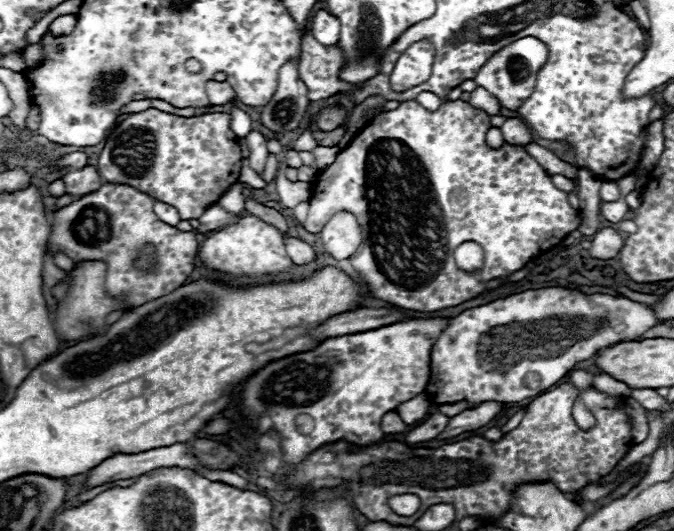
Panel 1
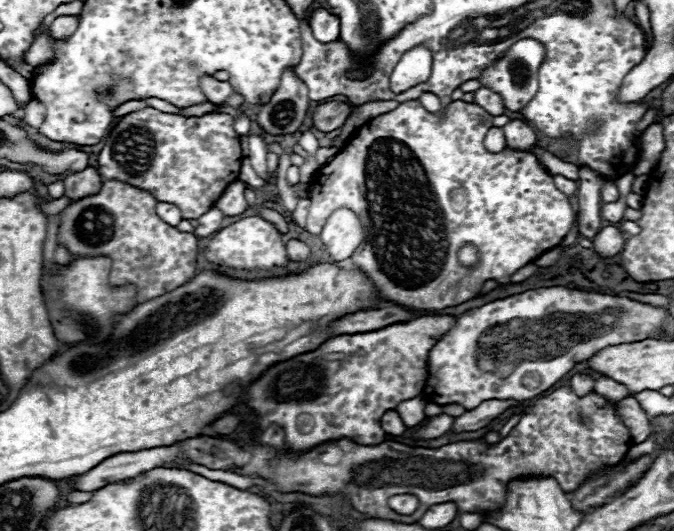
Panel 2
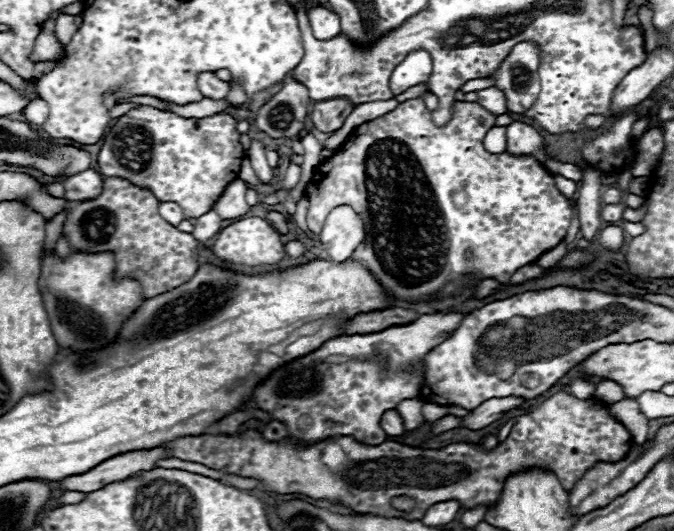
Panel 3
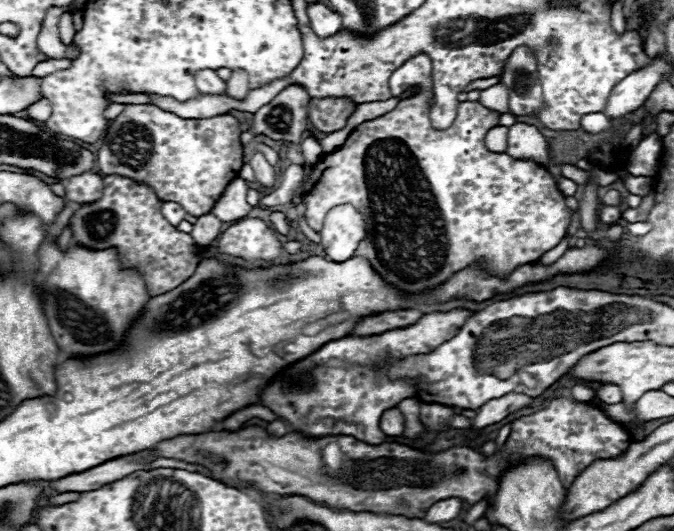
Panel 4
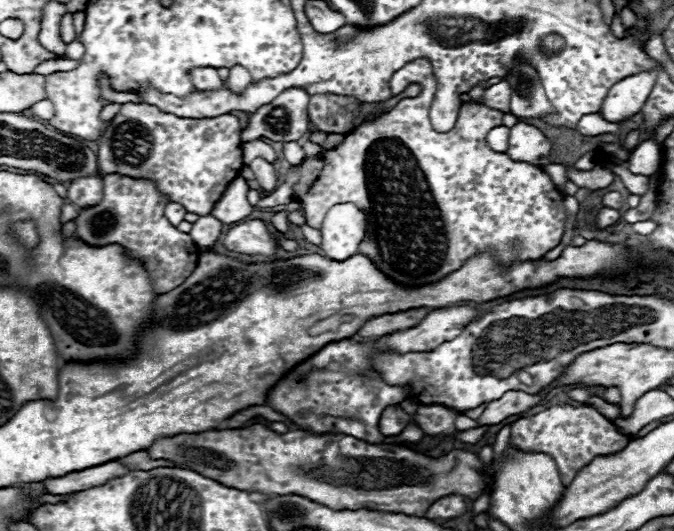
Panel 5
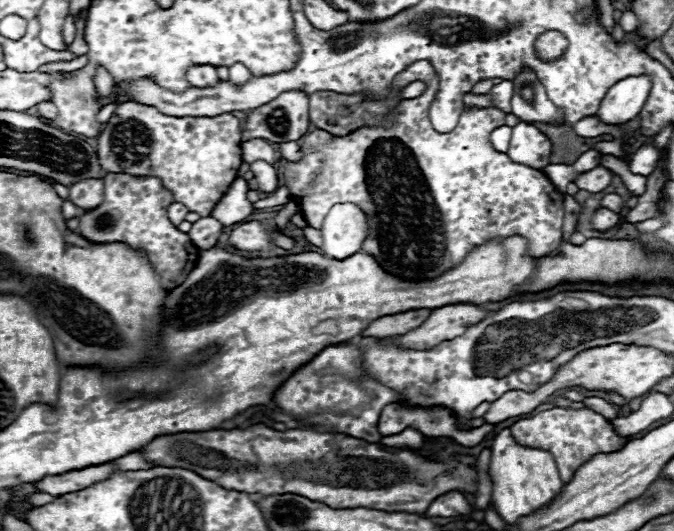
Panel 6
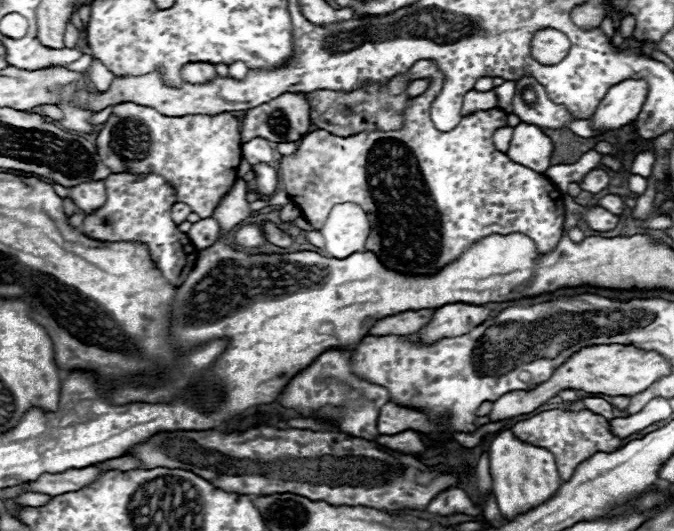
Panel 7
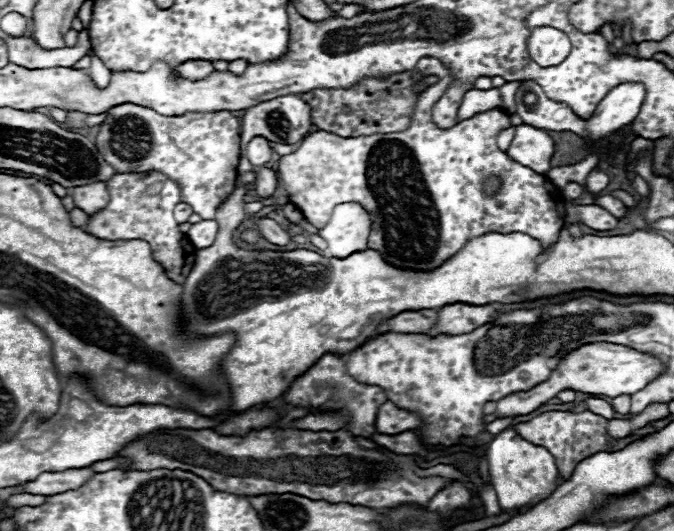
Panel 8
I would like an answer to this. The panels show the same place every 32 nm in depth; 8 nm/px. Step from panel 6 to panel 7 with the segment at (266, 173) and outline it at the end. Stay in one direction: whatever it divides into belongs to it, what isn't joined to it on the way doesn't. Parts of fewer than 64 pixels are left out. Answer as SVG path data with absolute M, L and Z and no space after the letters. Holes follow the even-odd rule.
M258 162L252 166L252 172L256 174L256 192L258 194L264 194L264 196L270 196L272 192L276 192L278 188L278 172L276 168L272 168L270 164L266 162Z

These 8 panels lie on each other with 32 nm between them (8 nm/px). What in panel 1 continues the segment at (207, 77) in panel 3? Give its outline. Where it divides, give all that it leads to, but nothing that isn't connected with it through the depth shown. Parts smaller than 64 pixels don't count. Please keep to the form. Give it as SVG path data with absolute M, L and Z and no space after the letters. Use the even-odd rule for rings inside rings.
M210 80L206 84L206 92L208 92L210 104L214 104L214 106L222 106L222 104L226 104L226 102L236 98L236 92L234 92L234 88L228 82L214 82L214 80Z

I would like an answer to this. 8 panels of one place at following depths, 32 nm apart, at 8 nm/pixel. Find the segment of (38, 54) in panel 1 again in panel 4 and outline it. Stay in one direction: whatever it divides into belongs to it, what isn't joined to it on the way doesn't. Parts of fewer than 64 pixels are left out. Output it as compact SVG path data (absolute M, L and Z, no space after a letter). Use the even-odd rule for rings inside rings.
M50 8L38 34L38 48L48 58L66 58L66 46L58 38L58 18L62 14L64 8Z

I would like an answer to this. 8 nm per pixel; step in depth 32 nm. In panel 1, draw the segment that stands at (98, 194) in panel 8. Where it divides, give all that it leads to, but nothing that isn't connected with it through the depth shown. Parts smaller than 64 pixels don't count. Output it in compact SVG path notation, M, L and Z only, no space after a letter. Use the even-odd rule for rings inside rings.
M94 166L70 170L62 176L62 180L66 184L66 194L76 194L76 196L84 196L102 186L102 178Z

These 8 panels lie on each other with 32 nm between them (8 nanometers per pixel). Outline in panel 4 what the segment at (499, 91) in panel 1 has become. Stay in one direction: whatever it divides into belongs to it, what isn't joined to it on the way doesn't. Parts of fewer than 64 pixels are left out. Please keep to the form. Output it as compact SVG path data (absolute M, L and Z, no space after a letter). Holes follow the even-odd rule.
M518 46L498 76L508 88L508 108L516 116L534 112L542 102L542 86L536 72L536 58L528 46Z

